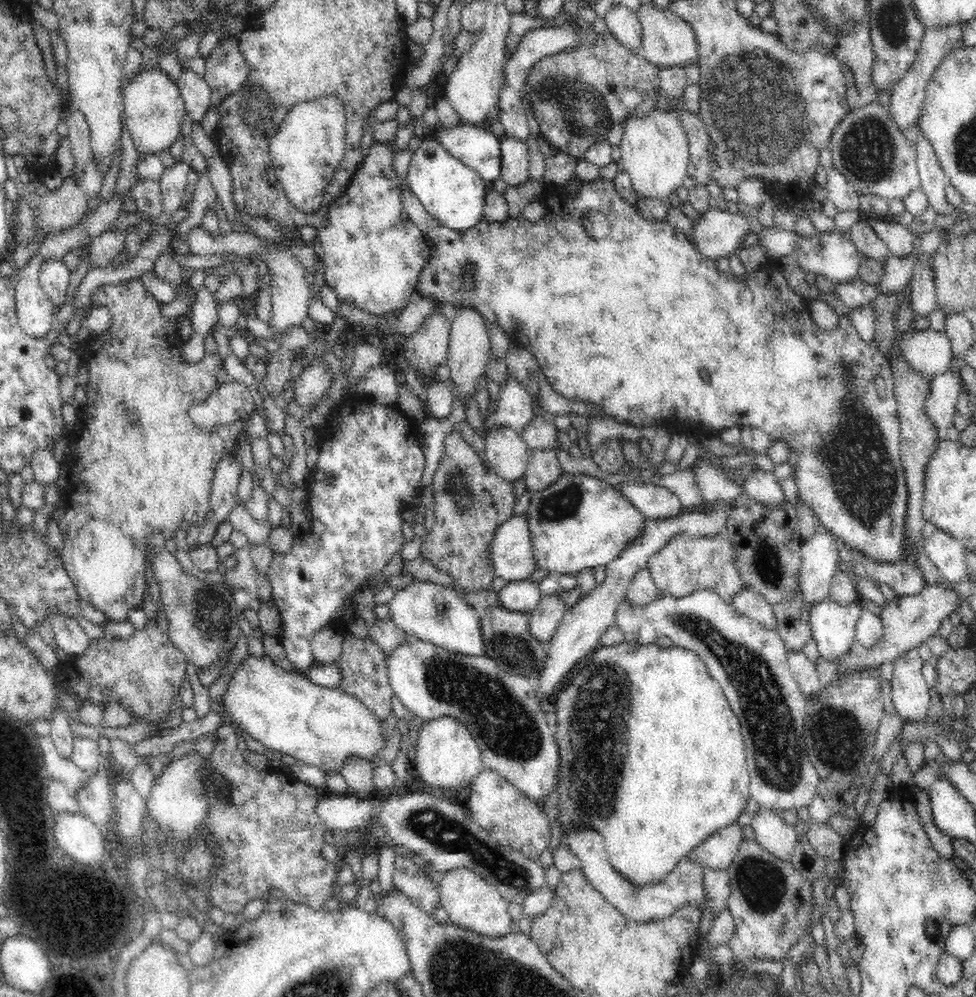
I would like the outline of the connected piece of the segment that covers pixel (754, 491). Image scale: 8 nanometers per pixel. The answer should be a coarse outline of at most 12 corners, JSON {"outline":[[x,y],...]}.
{"outline":[[754,469],[742,487],[775,509],[788,503],[772,471]]}

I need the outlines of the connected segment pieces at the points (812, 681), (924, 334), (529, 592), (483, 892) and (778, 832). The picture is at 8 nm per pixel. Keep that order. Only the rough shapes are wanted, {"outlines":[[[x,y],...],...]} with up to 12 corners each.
{"outlines":[[[802,651],[787,652],[804,698],[822,690],[816,665]],[[931,328],[908,333],[899,350],[932,377],[950,371],[948,335]],[[509,581],[496,593],[499,606],[533,613],[543,597],[539,583]],[[468,868],[440,874],[440,903],[478,936],[512,933],[508,902]],[[760,808],[752,815],[755,841],[788,861],[800,826]]]}

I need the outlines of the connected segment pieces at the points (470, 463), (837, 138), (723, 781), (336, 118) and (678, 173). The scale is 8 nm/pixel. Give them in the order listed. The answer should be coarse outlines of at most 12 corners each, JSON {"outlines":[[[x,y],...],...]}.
{"outlines":[[[452,432],[427,490],[419,556],[462,599],[496,577],[512,482]],[[891,104],[850,109],[833,166],[890,202],[921,188],[917,147]],[[600,646],[550,707],[553,824],[668,877],[750,797],[695,652]],[[344,103],[295,104],[269,153],[296,208],[320,208],[344,160]],[[675,109],[621,124],[621,160],[640,198],[682,186],[689,139]]]}

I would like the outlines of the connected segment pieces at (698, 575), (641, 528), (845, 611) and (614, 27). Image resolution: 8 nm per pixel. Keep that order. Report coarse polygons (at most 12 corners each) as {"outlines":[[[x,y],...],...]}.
{"outlines":[[[675,535],[649,560],[676,598],[747,588],[726,536]],[[564,473],[530,493],[537,569],[605,566],[646,534],[616,484]],[[829,596],[810,611],[822,659],[850,650],[863,609]],[[614,4],[604,19],[608,32],[641,54],[637,13]]]}

